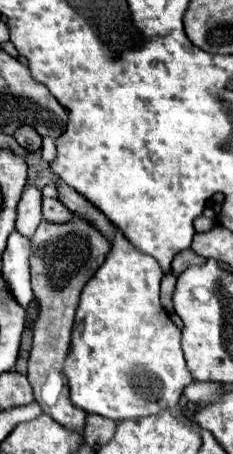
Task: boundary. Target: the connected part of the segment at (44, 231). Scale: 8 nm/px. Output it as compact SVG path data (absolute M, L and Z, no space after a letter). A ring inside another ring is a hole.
M78 215L70 223L48 223L42 221L36 233L30 237L32 241L32 257L30 257L30 267L32 267L32 289L34 297L40 303L40 315L34 323L34 343L28 359L28 381L34 389L36 401L42 405L44 413L48 413L54 421L60 425L74 429L78 433L84 431L84 421L86 413L82 409L76 409L68 397L68 383L62 373L62 365L68 357L70 349L70 331L74 323L74 313L78 307L80 291L86 285L86 281L94 275L94 271L104 263L108 251L110 251L110 241L100 235L88 221L82 221ZM58 373L62 379L62 389L58 391L58 399L54 405L48 405L40 393L44 391L50 375Z

